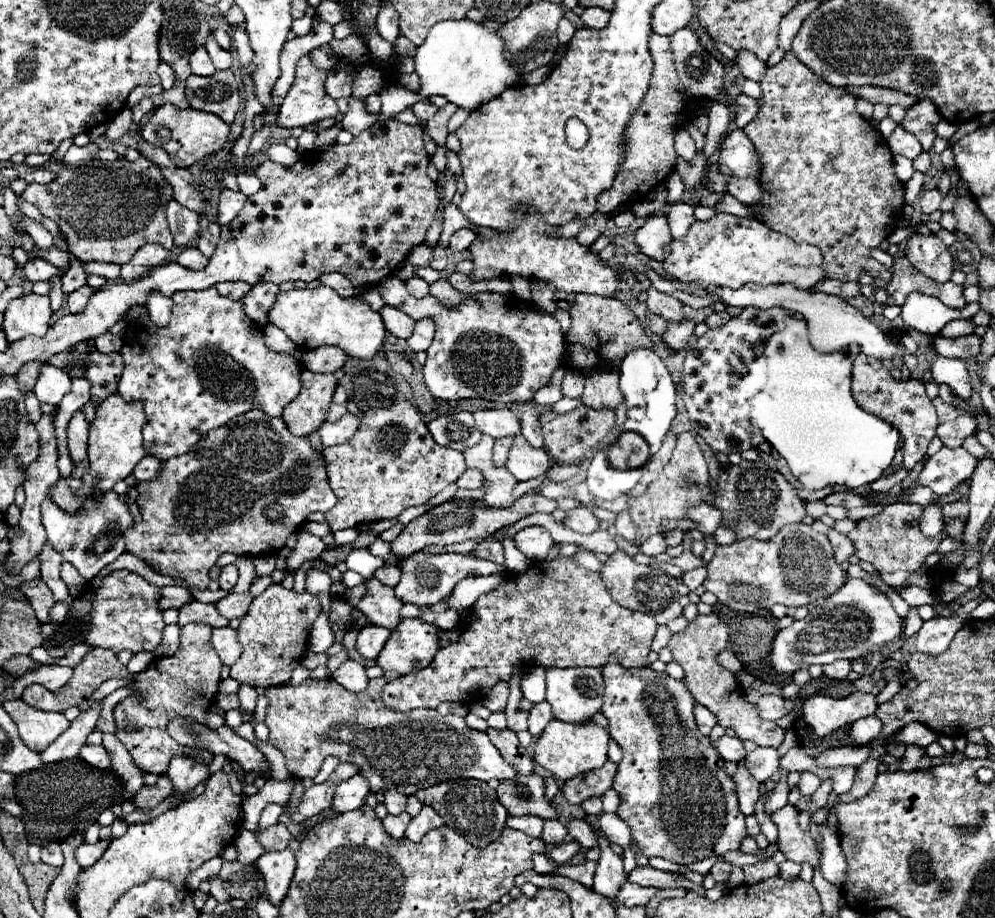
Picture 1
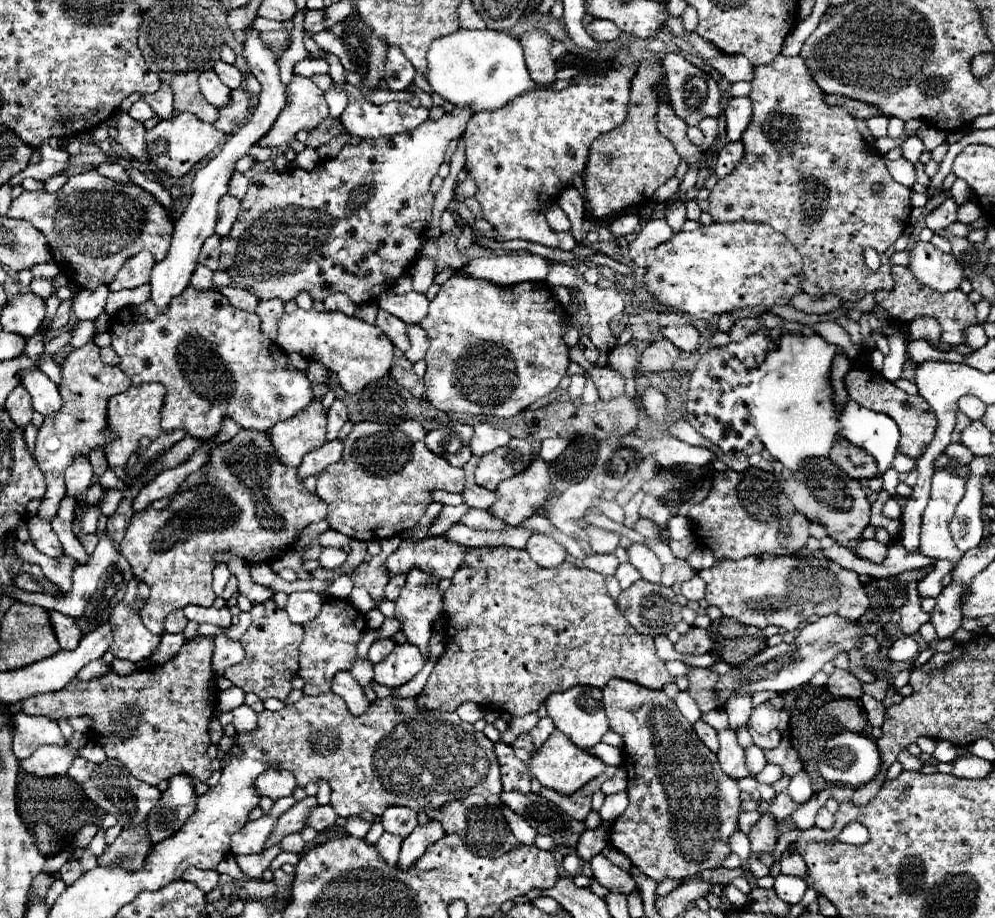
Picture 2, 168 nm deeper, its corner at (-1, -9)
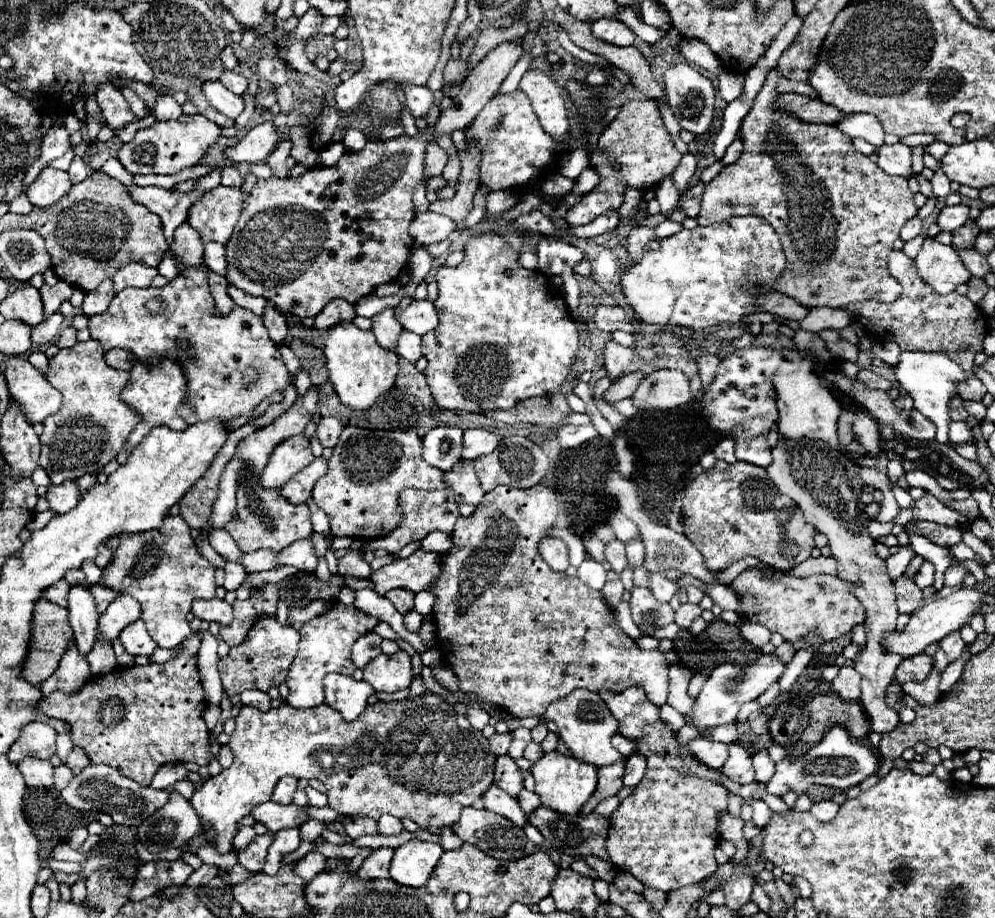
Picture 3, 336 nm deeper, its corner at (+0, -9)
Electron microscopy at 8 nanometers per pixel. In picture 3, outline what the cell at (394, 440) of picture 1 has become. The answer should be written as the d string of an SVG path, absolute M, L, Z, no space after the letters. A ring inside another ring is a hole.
M346 427L340 435L338 445L328 461L326 475L314 485L314 503L328 515L334 537L354 537L354 539L376 539L388 535L394 525L398 525L398 493L406 487L416 489L444 489L440 469L430 467L422 459L422 439L410 431L372 431L360 427Z

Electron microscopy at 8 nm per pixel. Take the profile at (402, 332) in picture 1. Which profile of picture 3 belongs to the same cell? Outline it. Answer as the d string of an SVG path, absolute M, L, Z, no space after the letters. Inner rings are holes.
M388 307L384 311L380 311L378 315L372 317L372 331L378 339L378 345L384 349L394 349L396 339L402 331L402 325L398 323L398 319L394 317L394 309Z

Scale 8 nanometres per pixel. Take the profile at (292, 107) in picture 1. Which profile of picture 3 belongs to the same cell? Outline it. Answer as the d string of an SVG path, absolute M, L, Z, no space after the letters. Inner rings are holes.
M262 123L250 129L234 147L228 147L224 155L234 163L264 163L278 143L280 131L272 123Z

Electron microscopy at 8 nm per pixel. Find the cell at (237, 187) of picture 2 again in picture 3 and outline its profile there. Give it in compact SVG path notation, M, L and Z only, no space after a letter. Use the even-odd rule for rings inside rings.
M234 165L222 169L222 185L224 187L240 187L242 185L242 175Z

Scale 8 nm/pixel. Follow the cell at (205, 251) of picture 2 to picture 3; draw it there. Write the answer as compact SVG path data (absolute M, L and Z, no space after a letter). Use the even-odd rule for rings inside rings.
M218 243L206 245L206 249L204 249L204 263L214 273L226 275L226 249L224 249L224 245L218 245Z

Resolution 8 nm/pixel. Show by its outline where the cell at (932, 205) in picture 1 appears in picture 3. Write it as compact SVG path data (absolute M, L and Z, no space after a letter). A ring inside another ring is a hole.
M960 203L956 207L944 207L942 213L938 215L940 229L942 231L956 231L958 227L962 227L970 219L968 211L970 211L970 207L964 203Z

